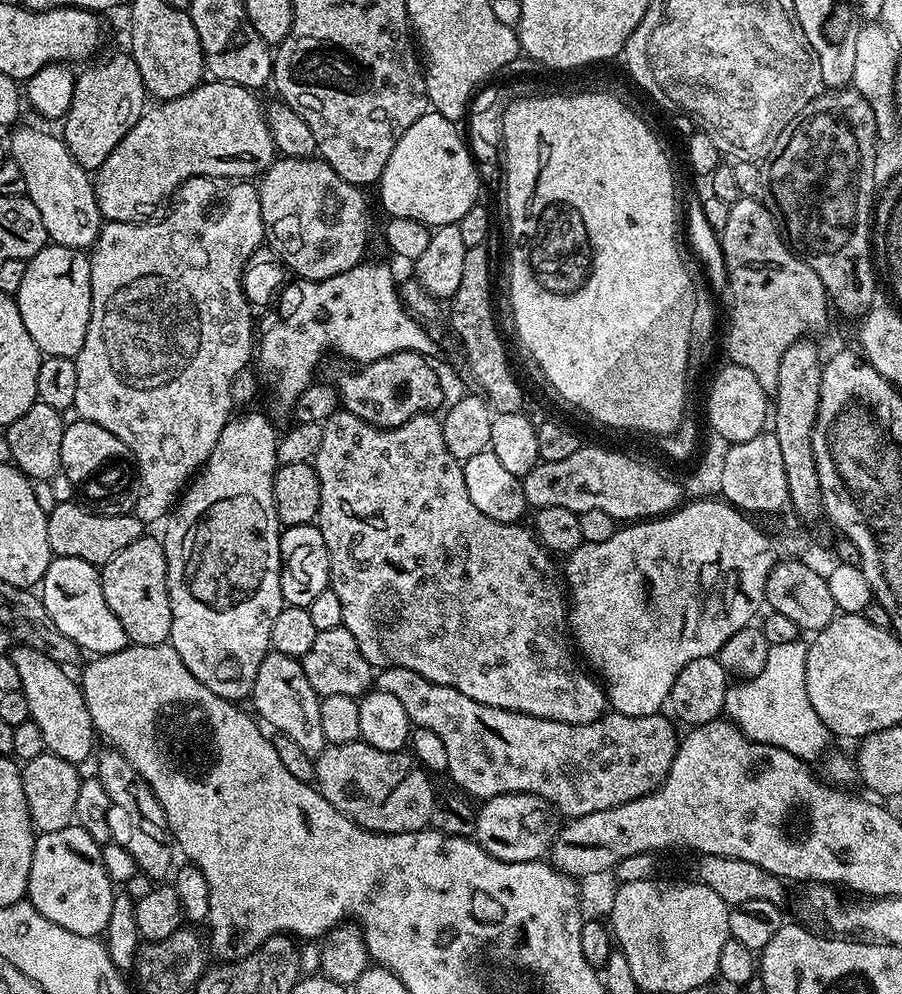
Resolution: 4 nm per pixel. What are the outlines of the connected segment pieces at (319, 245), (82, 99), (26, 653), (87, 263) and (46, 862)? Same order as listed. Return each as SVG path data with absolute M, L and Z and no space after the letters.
M289 156L273 160L272 165L264 171L264 175L259 177L258 191L260 193L260 205L262 206L262 222L266 233L267 243L272 251L276 252L283 260L285 269L289 273L297 272L301 276L301 281L311 282L313 280L325 280L334 278L334 274L342 274L350 270L354 265L361 263L365 259L364 247L368 244L368 204L364 201L364 196L359 187L350 182L346 182L336 173L330 165L324 160L313 158L311 156L299 156L290 158Z
M120 52L117 56L112 56L109 60L104 60L101 64L93 63L91 66L93 68L88 68L83 73L82 71L76 77L76 85L74 86L74 98L70 102L70 110L67 116L64 117L62 121L62 127L64 127L64 132L62 131L62 139L66 147L70 150L70 154L84 167L85 170L97 170L102 166L102 162L106 162L106 158L110 158L110 154L114 150L114 146L118 146L118 142L122 142L122 138L126 138L126 134L130 134L130 130L134 130L136 123L144 117L146 111L146 93L144 90L144 83L142 82L142 74L138 70L138 66L134 62L134 58L127 52Z
M16 646L10 655L18 670L20 691L26 694L26 702L30 702L31 721L42 732L45 749L58 758L66 758L66 762L83 765L83 760L93 755L92 747L98 744L98 737L77 677L72 677L65 665L54 662L54 658L46 658L46 654L33 648Z
M51 242L45 244L44 248L38 250L38 254L34 254L28 261L26 278L22 278L22 286L17 290L14 299L22 314L22 322L26 322L26 330L30 330L30 338L34 338L44 356L74 358L82 350L92 313L91 265L91 259L81 249L67 248Z
M76 822L62 830L39 833L34 846L34 858L30 858L27 903L32 904L34 910L42 914L42 918L50 918L54 926L62 926L62 930L70 930L70 934L94 937L104 934L109 924L116 890L109 875L106 874L106 866L100 853L101 847L102 845Z

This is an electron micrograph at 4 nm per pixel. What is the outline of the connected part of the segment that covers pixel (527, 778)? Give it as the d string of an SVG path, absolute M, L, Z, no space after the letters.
M405 668L379 669L374 684L379 691L394 694L394 698L402 702L415 727L434 730L434 734L442 738L446 746L447 775L452 776L461 793L480 802L511 792L529 792L551 804L561 817L594 814L598 810L617 808L655 792L668 776L676 757L677 725L660 712L649 716L627 716L609 711L594 722L567 724L474 702L474 698L466 698L462 690L435 684L422 678L422 674L414 674L414 670Z

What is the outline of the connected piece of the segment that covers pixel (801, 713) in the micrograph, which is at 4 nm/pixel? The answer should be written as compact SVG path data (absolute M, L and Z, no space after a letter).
M803 639L769 647L762 674L728 687L723 715L741 728L748 739L778 746L778 750L786 750L802 761L813 762L829 751L830 733L822 718L814 714L810 694L806 694L807 653L808 644Z

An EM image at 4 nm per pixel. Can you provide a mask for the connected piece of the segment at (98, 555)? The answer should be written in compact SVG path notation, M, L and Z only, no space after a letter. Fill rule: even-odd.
M79 502L71 504L58 504L52 513L48 514L46 538L50 538L50 550L53 556L69 556L82 558L82 562L90 562L103 566L118 554L118 550L126 550L130 542L145 535L146 525L135 514L124 510L99 510L100 512L87 512Z

